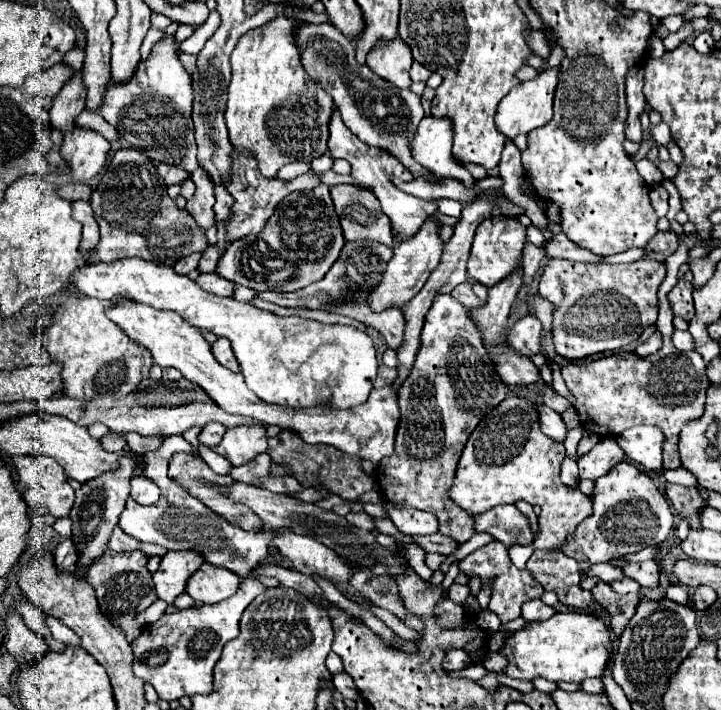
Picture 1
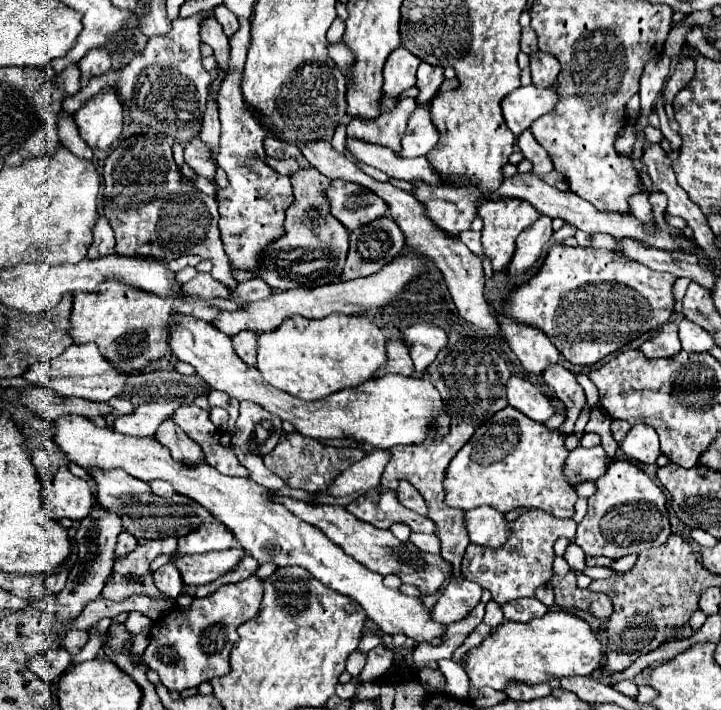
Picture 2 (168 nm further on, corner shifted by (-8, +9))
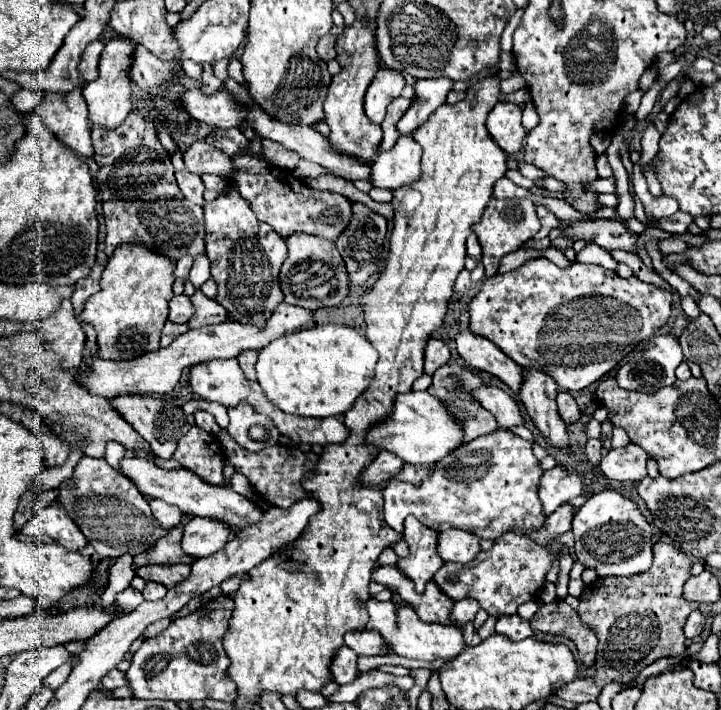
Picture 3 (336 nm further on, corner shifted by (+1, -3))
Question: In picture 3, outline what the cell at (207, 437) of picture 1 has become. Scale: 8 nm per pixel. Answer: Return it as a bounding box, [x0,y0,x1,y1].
[195,412,221,434]

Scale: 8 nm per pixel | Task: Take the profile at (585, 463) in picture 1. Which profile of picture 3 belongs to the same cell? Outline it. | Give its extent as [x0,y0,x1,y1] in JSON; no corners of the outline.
[539,466,587,514]

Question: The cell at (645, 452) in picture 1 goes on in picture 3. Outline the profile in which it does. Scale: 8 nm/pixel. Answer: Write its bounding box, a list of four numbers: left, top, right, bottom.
[599,444,647,480]

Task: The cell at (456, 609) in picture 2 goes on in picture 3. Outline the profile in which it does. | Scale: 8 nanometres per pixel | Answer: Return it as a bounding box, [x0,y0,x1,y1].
[451,598,479,628]

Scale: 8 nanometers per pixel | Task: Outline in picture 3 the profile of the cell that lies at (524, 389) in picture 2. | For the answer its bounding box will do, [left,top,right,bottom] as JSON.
[471,386,523,428]

